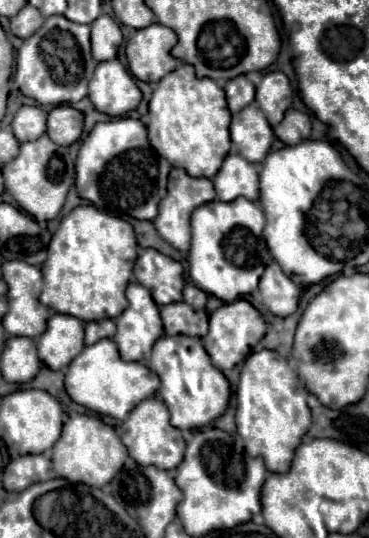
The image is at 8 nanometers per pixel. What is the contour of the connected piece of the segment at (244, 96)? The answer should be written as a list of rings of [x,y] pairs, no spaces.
[[[236,76],[224,86],[228,108],[232,114],[238,114],[244,106],[254,102],[254,84],[246,76]]]

